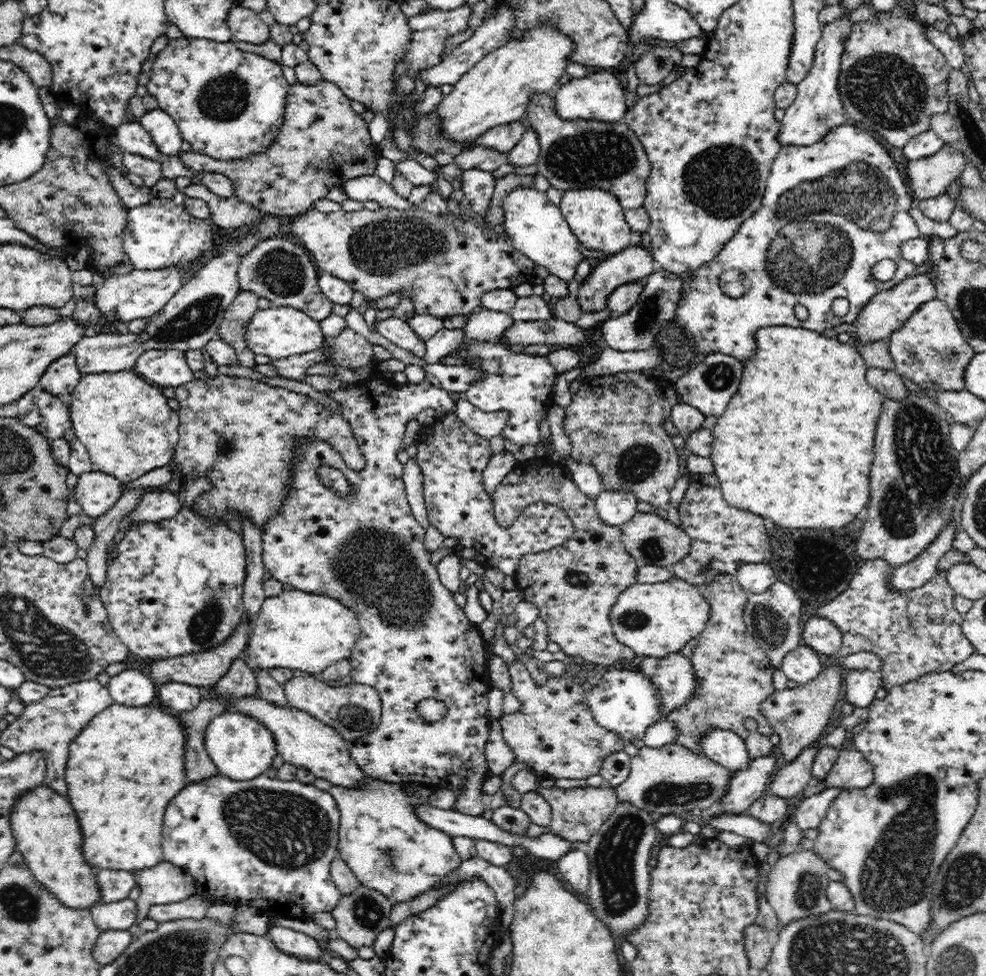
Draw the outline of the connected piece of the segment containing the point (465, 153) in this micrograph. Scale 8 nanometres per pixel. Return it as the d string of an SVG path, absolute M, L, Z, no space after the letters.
M477 144L473 148L464 148L454 155L455 168L461 172L470 169L480 169L493 172L500 166L508 164L508 153Z

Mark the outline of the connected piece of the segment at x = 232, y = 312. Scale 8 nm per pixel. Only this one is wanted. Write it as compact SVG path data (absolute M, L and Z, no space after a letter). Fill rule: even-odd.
M242 290L238 292L236 299L223 313L223 321L218 328L218 338L229 344L238 357L237 367L246 370L254 369L254 351L246 345L246 332L250 326L250 320L258 309L258 300L255 292Z

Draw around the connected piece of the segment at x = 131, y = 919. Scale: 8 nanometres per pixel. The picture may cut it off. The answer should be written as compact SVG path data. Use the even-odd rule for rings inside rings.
M126 898L118 902L94 903L89 909L95 925L101 931L126 930L136 924L135 901Z

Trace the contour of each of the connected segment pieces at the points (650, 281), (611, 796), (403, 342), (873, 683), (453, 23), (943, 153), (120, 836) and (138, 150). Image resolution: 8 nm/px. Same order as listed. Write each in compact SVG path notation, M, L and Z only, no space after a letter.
M656 272L650 275L640 292L638 303L631 310L627 314L615 315L603 322L601 334L607 346L622 352L645 351L654 348L662 323L675 318L682 282L684 280L680 275L676 276L671 273Z
M607 785L600 788L585 787L567 790L557 787L548 788L548 790L540 788L540 795L551 806L550 832L566 841L576 842L578 845L588 842L620 803L615 796L614 788Z
M389 317L375 322L375 324L375 329L388 338L392 344L396 344L396 346L400 346L400 348L404 348L404 350L424 358L426 352L425 342L420 339L420 335L414 332L414 329L407 321L397 317Z
M847 670L844 673L846 702L852 706L867 708L876 699L881 687L879 673L870 670Z
M466 3L454 10L442 10L432 7L429 11L420 12L409 18L409 25L413 31L413 41L410 41L409 52L405 54L405 58L402 58L402 61L408 63L408 70L398 79L400 90L410 92L410 94L415 93L415 84L412 77L418 72L440 64L445 39L468 30L468 20L471 12L470 4Z
M946 143L932 156L908 161L906 176L913 198L920 201L946 193L955 201L956 208L960 209L960 174L966 166L966 155L954 143Z
M157 702L148 704L148 706L122 706L121 704L112 704L102 710L95 718L90 720L81 734L78 734L74 741L70 744L69 756L66 762L65 780L67 785L67 799L70 801L72 808L76 810L75 816L78 817L79 828L83 838L82 855L86 865L92 866L94 869L108 869L115 872L132 873L134 870L144 870L149 867L156 866L160 862L165 861L165 857L161 848L163 841L163 816L174 796L186 788L188 781L186 779L186 769L184 766L184 754L186 750L186 729L180 725L180 720L176 719L175 712L169 707L165 707Z
M125 122L118 126L115 133L115 142L118 146L129 151L130 154L151 158L152 160L162 160L163 156L154 144L150 133L139 123Z

